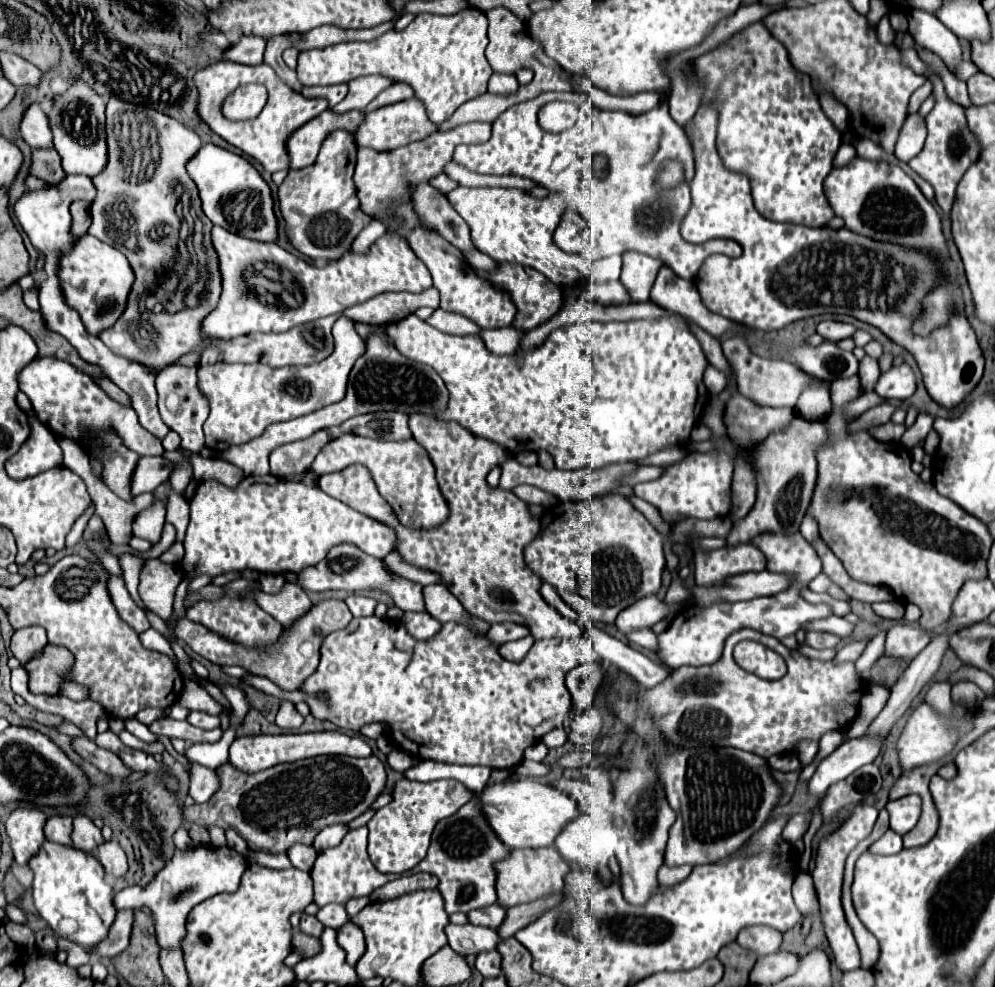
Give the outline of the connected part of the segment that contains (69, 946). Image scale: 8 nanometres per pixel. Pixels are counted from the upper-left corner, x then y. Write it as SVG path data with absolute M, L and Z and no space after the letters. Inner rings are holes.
M58 938L58 948L68 954L66 964L72 966L72 968L78 968L80 964L88 964L90 962L90 952L86 948L78 948L78 944L74 944L70 940Z

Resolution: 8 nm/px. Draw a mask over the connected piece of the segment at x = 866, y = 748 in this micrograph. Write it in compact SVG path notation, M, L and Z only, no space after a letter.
M854 738L840 744L830 756L826 756L818 764L814 776L808 782L808 794L822 796L832 784L844 780L864 764L874 762L876 756L880 754L880 748L882 744L864 738Z

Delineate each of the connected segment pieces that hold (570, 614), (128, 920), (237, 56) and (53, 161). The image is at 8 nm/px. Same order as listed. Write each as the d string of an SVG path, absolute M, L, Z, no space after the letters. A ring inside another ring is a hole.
M542 584L540 592L542 592L542 598L544 598L550 606L554 606L562 616L566 616L566 618L572 621L577 619L577 613L558 596L558 592L554 592L554 588L550 588L550 584Z
M122 910L116 914L116 920L110 928L110 936L98 944L92 952L100 954L100 956L108 956L114 958L118 954L122 954L128 946L130 946L130 932L132 932L132 922L134 922L134 910Z
M242 36L240 42L236 42L226 54L224 60L240 62L240 64L260 64L266 50L266 40L260 36Z
M32 150L32 176L50 182L60 184L60 180L66 178L66 172L62 168L62 160L58 160L58 152L54 150Z

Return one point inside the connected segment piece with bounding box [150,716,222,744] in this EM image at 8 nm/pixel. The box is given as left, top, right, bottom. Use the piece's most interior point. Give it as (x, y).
(165, 726)

